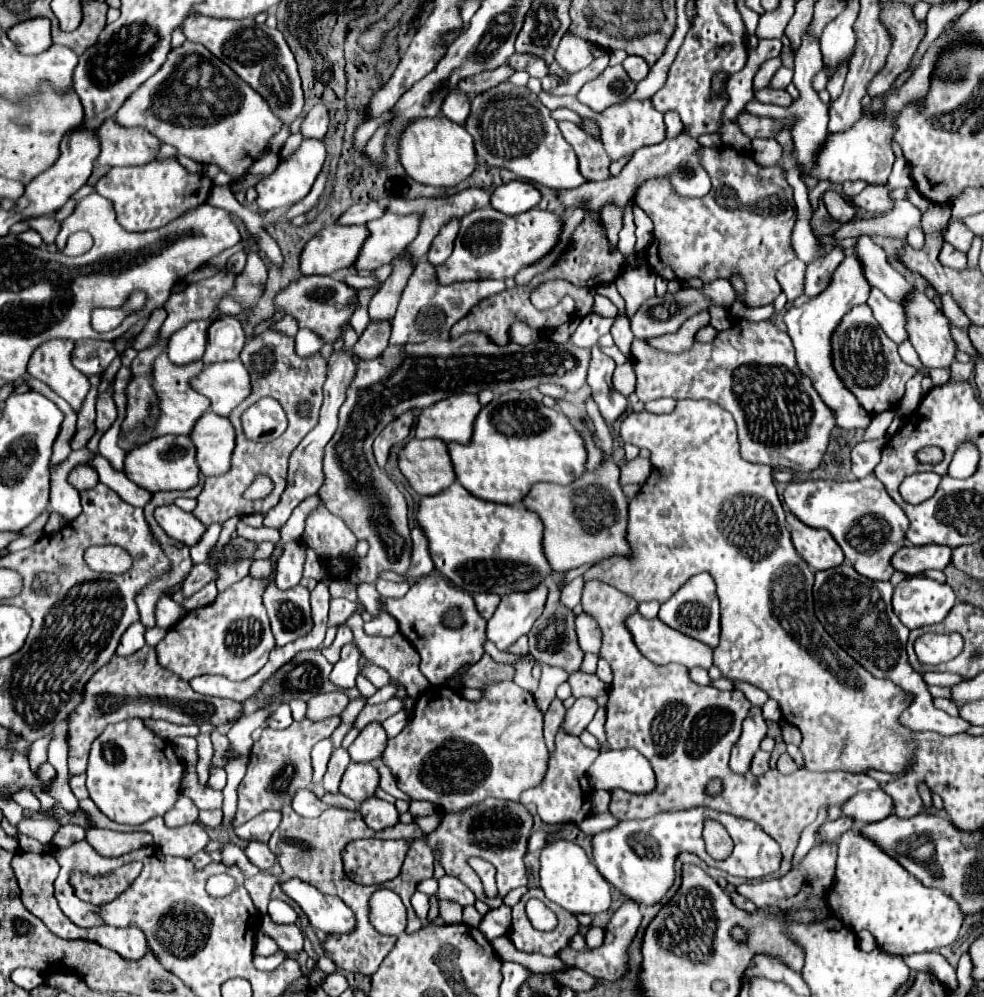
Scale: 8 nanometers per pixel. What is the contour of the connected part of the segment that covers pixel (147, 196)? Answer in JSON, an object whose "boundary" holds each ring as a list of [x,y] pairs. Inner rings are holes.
{"boundary":[[[169,157],[165,161],[153,161],[145,167],[113,167],[97,181],[95,191],[113,203],[121,227],[143,233],[165,227],[183,213],[203,205],[209,197],[211,185],[213,183],[207,175],[189,173],[179,165],[177,157]]]}

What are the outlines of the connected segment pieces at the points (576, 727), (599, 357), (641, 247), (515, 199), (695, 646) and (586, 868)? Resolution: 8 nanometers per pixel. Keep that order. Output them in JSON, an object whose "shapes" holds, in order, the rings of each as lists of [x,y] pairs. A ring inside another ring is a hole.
{"shapes":[[[[581,697],[581,699],[577,699],[577,701],[573,703],[573,707],[567,709],[567,715],[565,715],[565,719],[563,719],[561,729],[563,729],[565,733],[569,733],[569,735],[579,737],[579,735],[585,731],[585,727],[591,723],[595,711],[597,711],[595,699],[591,699],[591,697]]],[[[599,347],[591,351],[591,363],[587,371],[587,383],[591,385],[591,397],[599,405],[601,415],[609,425],[613,425],[615,419],[625,411],[627,397],[617,393],[611,385],[611,375],[615,369],[615,361],[605,355]]],[[[633,203],[633,217],[635,217],[635,225],[637,225],[637,231],[635,231],[635,237],[637,237],[637,253],[645,251],[653,239],[653,223],[651,219],[645,215],[643,209],[639,209],[635,203]]],[[[511,181],[493,191],[491,207],[505,215],[519,215],[537,207],[539,201],[541,201],[541,193],[531,183]]],[[[639,613],[631,615],[627,619],[627,627],[639,647],[639,651],[649,659],[653,661],[655,665],[667,665],[667,663],[679,663],[679,665],[685,665],[685,667],[703,667],[703,669],[709,669],[713,665],[713,649],[697,639],[691,639],[687,635],[681,635],[679,631],[675,629],[669,629],[665,623],[661,623],[659,619],[645,619],[641,617]]],[[[557,839],[557,841],[551,841],[543,847],[539,861],[541,861],[541,871],[539,871],[541,889],[545,891],[547,899],[551,899],[553,903],[561,905],[563,909],[567,909],[569,913],[575,913],[575,915],[577,913],[599,915],[599,913],[609,909],[611,885],[597,871],[597,867],[587,857],[583,847],[579,847],[577,843],[571,843],[571,841]]]]}

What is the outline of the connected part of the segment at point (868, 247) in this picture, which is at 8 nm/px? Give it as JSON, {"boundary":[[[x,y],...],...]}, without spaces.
{"boundary":[[[861,235],[855,243],[855,257],[863,267],[865,279],[873,287],[885,291],[889,299],[897,299],[897,303],[901,303],[905,295],[913,289],[911,283],[907,283],[907,279],[887,261],[885,251],[873,239]]]}

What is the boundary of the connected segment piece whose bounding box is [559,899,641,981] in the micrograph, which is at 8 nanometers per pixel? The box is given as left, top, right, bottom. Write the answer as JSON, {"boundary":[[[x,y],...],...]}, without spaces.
{"boundary":[[[625,899],[625,903],[613,913],[613,917],[611,917],[611,921],[607,925],[607,935],[605,935],[603,947],[593,949],[593,951],[589,951],[589,949],[573,951],[571,947],[565,947],[559,953],[559,959],[563,959],[571,967],[579,967],[579,969],[587,971],[593,977],[603,977],[607,981],[615,981],[615,979],[623,977],[623,973],[625,973],[625,967],[627,967],[627,947],[633,941],[633,937],[635,937],[635,933],[639,929],[639,923],[641,923],[641,907],[639,907],[639,903],[633,901],[633,899]]]}

